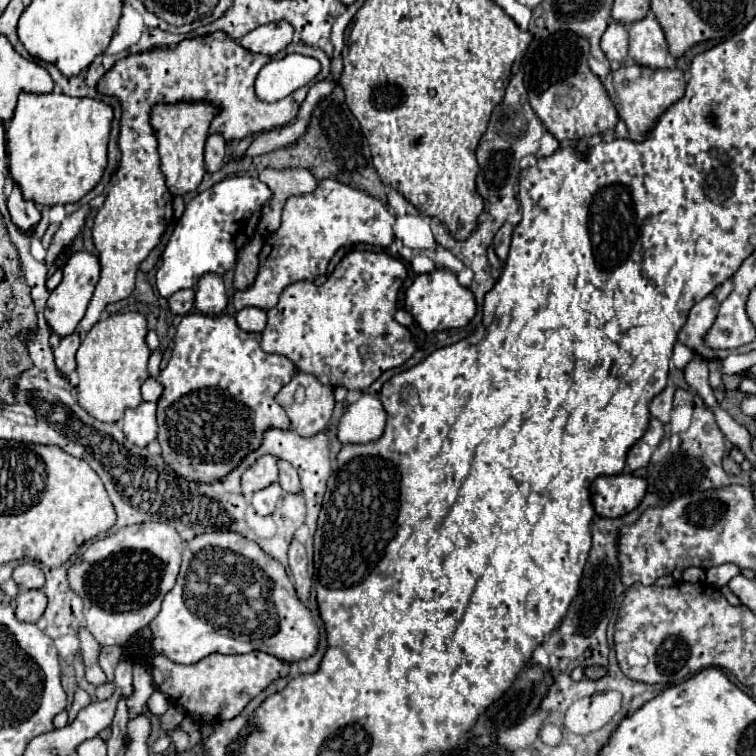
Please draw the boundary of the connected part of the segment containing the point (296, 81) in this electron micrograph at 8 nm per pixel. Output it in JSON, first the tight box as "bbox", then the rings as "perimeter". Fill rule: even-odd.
{"bbox":[256,54,320,102],"perimeter":[[[288,54],[280,60],[272,60],[268,62],[258,78],[256,78],[256,96],[262,100],[262,102],[276,102],[276,100],[282,100],[284,96],[288,96],[290,92],[294,92],[296,88],[300,86],[306,86],[316,74],[320,72],[320,62],[314,60],[314,58],[308,58],[308,56],[302,56],[302,54]]]}

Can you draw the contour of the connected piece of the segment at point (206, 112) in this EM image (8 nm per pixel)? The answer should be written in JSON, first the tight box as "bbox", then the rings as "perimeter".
{"bbox":[150,100,220,194],"perimeter":[[[200,100],[200,102],[176,102],[176,104],[156,104],[150,112],[150,124],[158,140],[158,152],[162,160],[162,172],[170,192],[186,194],[198,188],[206,172],[204,166],[204,144],[208,138],[208,128],[214,116],[220,112],[218,106]]]}

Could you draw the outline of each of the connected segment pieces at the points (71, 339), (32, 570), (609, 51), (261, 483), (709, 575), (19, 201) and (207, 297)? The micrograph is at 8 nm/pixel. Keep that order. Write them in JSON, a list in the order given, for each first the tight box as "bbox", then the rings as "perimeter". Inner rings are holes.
[{"bbox":[54,332,80,376],"perimeter":[[[76,332],[68,334],[62,338],[60,346],[54,350],[56,356],[56,364],[60,368],[60,372],[64,372],[64,376],[70,376],[70,372],[76,368],[76,350],[80,348],[80,336]]]},{"bbox":[12,562,44,590],"perimeter":[[[22,562],[20,566],[16,566],[12,578],[16,580],[16,584],[20,588],[32,590],[32,588],[42,588],[44,586],[44,572],[38,564],[34,562]]]},{"bbox":[602,20,628,62],"perimeter":[[[610,20],[602,36],[602,52],[606,58],[626,62],[628,60],[628,28],[622,22]]]},{"bbox":[242,454,278,494],"perimeter":[[[266,454],[260,456],[244,474],[242,474],[242,492],[244,494],[252,494],[260,488],[266,488],[268,484],[278,480],[278,466],[276,466],[276,458]]]},{"bbox":[706,564,740,588],"perimeter":[[[722,564],[722,566],[714,566],[706,572],[706,582],[714,588],[722,588],[726,586],[734,576],[740,574],[740,568],[734,564]]]},{"bbox":[8,178,40,232],"perimeter":[[[10,178],[10,192],[8,192],[8,210],[12,216],[12,222],[26,232],[40,220],[40,208],[22,196],[20,186]]]},{"bbox":[196,274,226,314],"perimeter":[[[204,274],[196,284],[196,310],[202,314],[222,314],[226,308],[226,288],[220,274]]]}]

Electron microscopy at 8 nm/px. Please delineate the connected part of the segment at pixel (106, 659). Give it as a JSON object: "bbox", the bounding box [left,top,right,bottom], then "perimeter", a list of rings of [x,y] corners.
{"bbox":[100,646,120,682],"perimeter":[[[112,646],[112,648],[102,648],[100,652],[100,666],[108,676],[108,682],[114,680],[114,668],[120,662],[120,648]]]}

